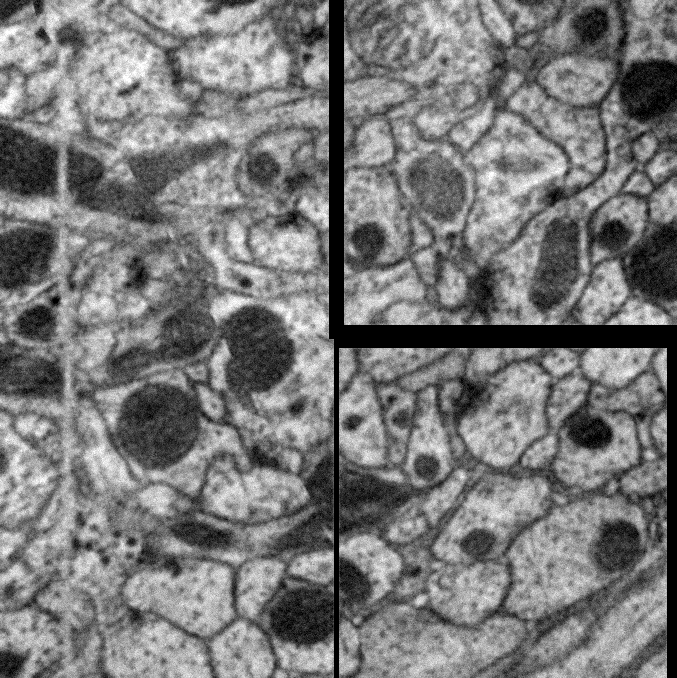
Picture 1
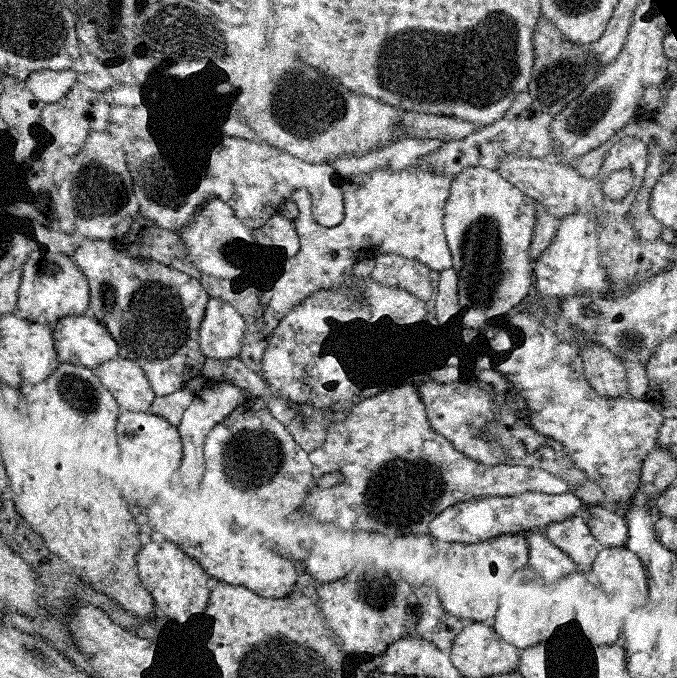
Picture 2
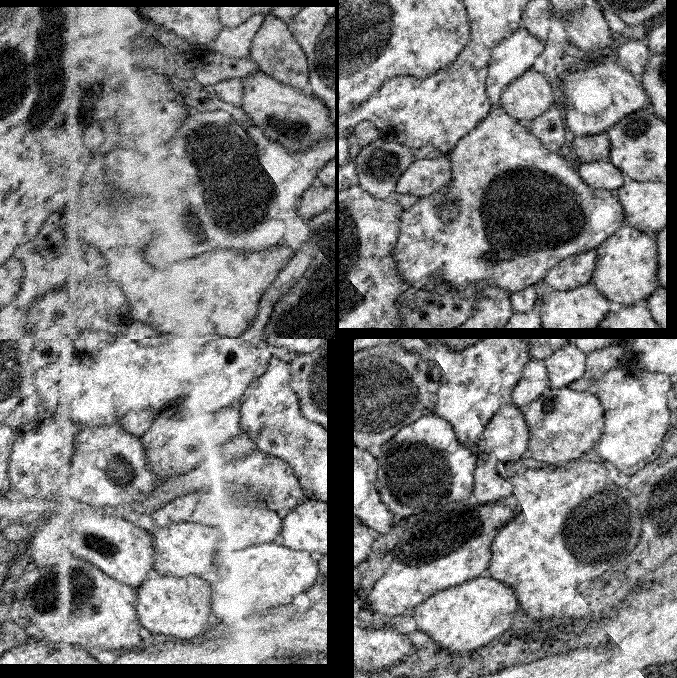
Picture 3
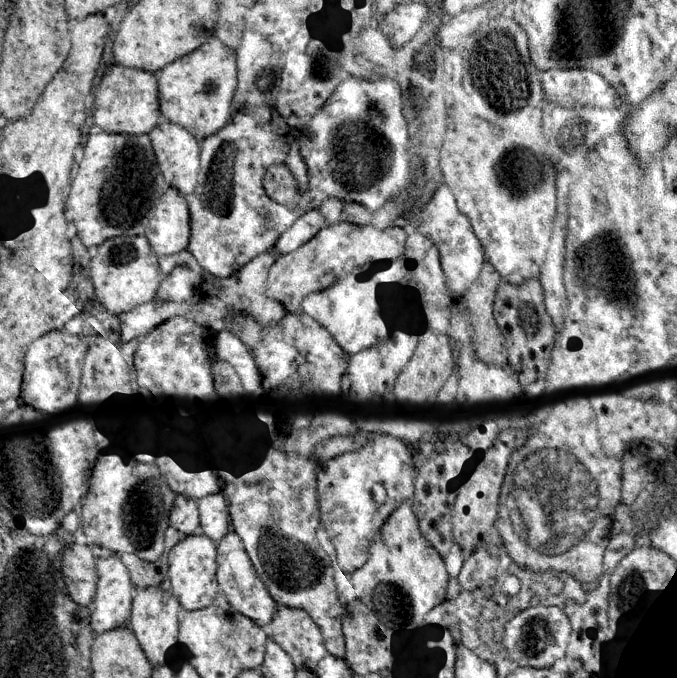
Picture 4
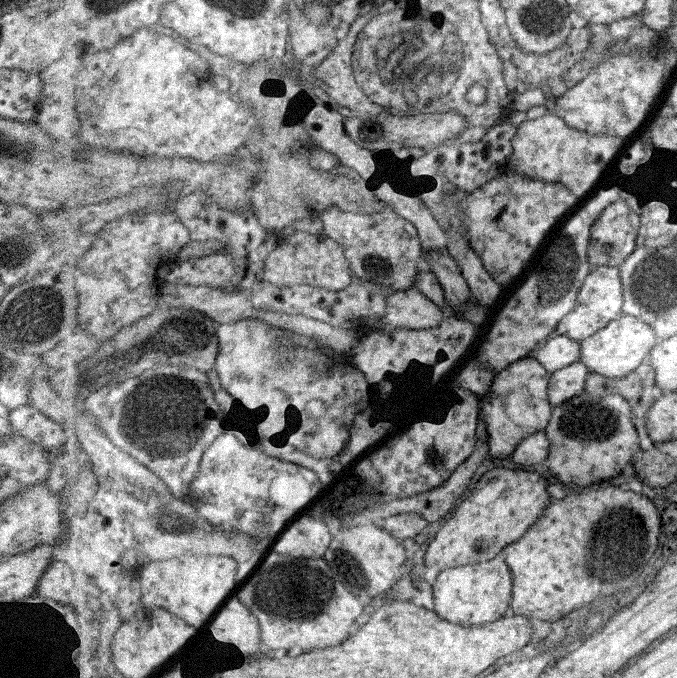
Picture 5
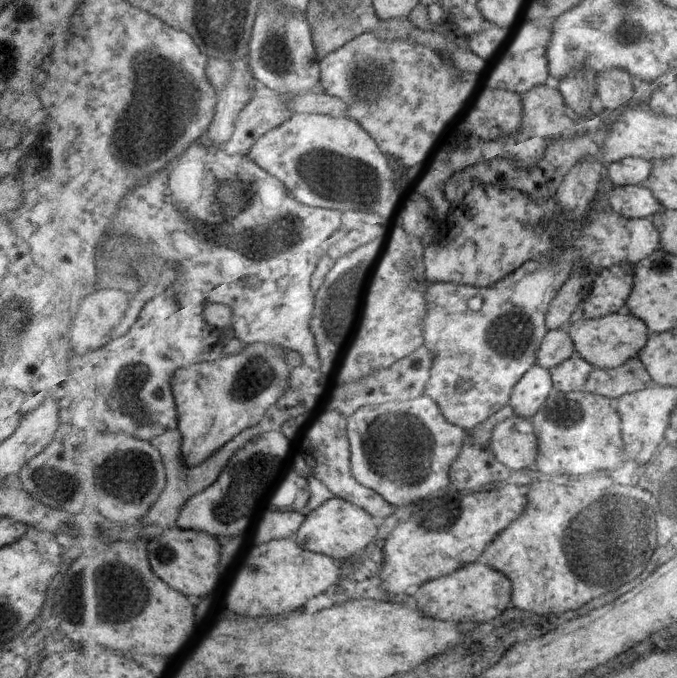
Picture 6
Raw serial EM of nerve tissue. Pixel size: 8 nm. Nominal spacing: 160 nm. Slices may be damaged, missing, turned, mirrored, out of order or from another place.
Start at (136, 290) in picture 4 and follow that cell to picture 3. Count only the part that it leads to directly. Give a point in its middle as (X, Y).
(317, 527)

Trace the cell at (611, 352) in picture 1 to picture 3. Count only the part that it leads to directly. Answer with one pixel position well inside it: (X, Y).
(566, 316)

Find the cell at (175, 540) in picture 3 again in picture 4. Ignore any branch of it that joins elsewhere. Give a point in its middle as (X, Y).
(176, 153)

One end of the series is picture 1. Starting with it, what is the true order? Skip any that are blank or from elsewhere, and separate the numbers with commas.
1, 5, 4, 2, 6, 3

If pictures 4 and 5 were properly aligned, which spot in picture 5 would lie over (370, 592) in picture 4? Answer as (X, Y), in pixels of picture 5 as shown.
(577, 181)

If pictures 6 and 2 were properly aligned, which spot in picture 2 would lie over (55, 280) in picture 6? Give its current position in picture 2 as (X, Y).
(259, 62)

